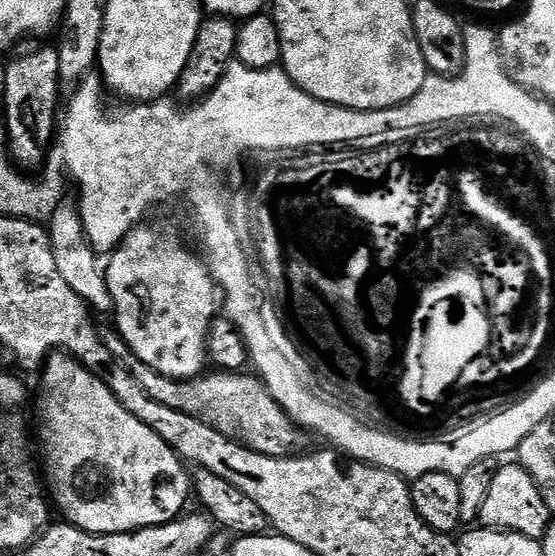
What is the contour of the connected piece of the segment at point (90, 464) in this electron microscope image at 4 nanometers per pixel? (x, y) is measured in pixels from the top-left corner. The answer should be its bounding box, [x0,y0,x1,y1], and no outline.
[38,353,190,534]

